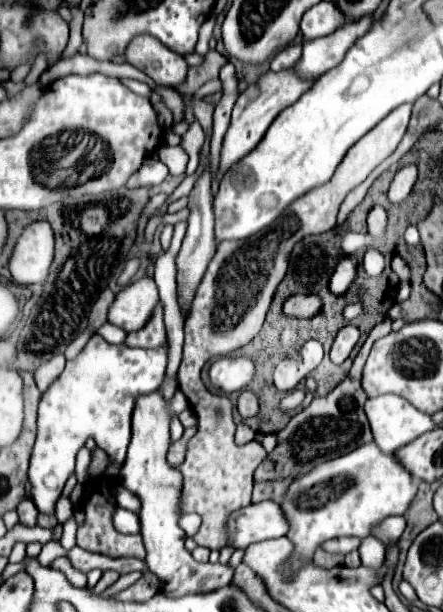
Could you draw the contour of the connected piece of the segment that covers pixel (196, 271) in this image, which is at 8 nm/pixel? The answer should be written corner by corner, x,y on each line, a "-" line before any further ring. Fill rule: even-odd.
207,156
207,166
203,170
203,174
197,178
191,194
189,194
189,226
187,226
187,234
183,238
181,250
175,256
175,266
177,266
177,294
179,294
179,306
181,306
181,314
183,318
189,318
191,314
191,302
195,298
195,290
201,284
201,278
207,270
209,260
215,254
215,236
213,236
213,194
211,194
211,166
209,166
209,156

